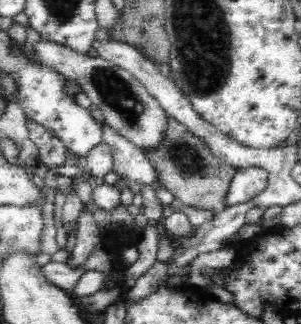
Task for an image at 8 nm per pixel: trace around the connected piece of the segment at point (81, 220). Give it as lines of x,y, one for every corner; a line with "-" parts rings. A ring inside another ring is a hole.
83,205
79,218
77,219
77,240
73,250
71,251
71,256
67,260
67,265
71,269
79,269
83,266
84,262
93,252
93,248
101,242
99,238
96,238
96,221
93,219
93,213

